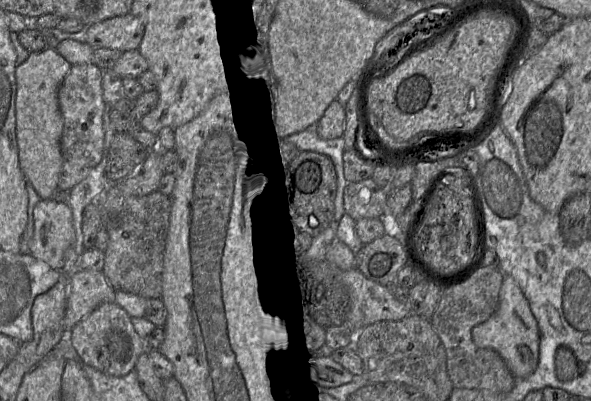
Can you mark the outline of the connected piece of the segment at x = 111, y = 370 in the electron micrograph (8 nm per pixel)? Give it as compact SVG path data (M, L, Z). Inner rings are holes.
M114 302L100 304L66 338L70 339L82 364L115 377L124 377L130 373L135 368L138 357L146 350L146 343L136 333L131 317Z

